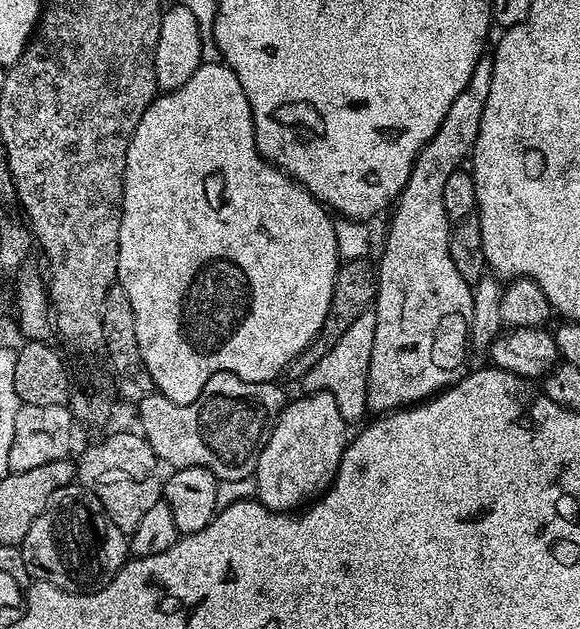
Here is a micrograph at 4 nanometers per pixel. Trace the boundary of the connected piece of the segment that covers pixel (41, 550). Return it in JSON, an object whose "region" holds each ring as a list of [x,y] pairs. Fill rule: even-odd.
{"region":[[[73,483],[56,490],[48,506],[34,519],[34,527],[26,531],[26,539],[18,546],[26,571],[37,581],[62,587],[71,593],[96,593],[104,589],[118,575],[125,561],[130,557],[129,538],[108,517],[98,498],[79,483]]]}

